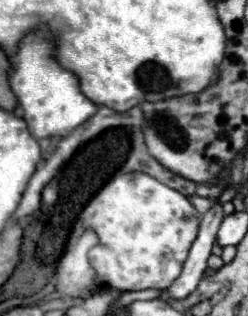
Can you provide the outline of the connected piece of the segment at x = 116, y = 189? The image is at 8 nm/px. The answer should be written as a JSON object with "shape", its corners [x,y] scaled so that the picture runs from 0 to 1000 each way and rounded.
{"shape":[[[589,547],[476,554],[427,579],[403,611],[339,655],[323,674],[339,725],[395,744],[395,775],[363,788],[355,820],[387,851],[387,908],[460,908],[484,921],[565,921],[565,915],[677,915],[694,889],[726,870],[734,839],[758,813],[766,775],[798,744],[798,668],[790,655],[718,604],[613,566]]]}

